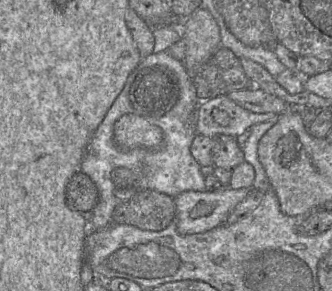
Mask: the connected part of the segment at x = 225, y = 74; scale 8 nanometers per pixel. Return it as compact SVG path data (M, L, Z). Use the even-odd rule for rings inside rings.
M222 46L198 68L190 80L199 101L253 86L244 72L240 58Z

